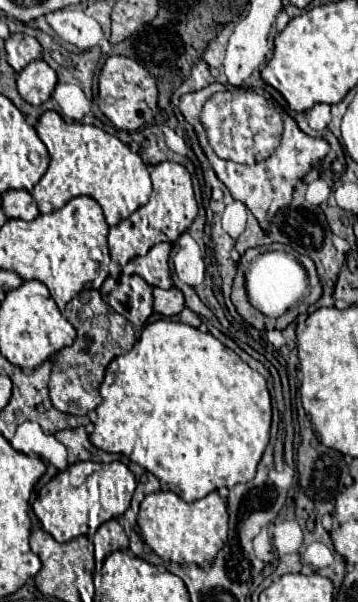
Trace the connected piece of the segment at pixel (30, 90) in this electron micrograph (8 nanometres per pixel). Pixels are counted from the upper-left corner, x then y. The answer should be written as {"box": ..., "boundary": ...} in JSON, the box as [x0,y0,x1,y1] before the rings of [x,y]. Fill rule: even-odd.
{"box":[18,59,56,105],"boundary":[[[34,59],[18,75],[18,91],[30,105],[40,105],[50,99],[56,87],[56,71],[44,61]]]}

